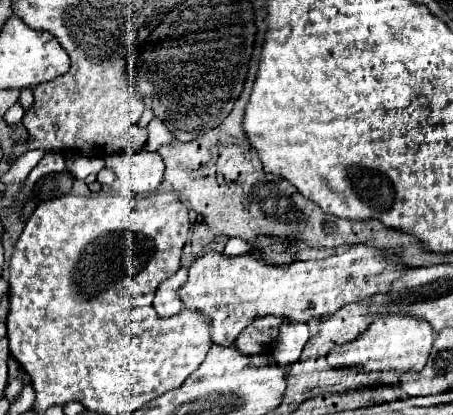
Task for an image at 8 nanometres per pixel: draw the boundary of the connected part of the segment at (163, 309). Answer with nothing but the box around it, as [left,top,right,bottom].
[153,266,187,318]

